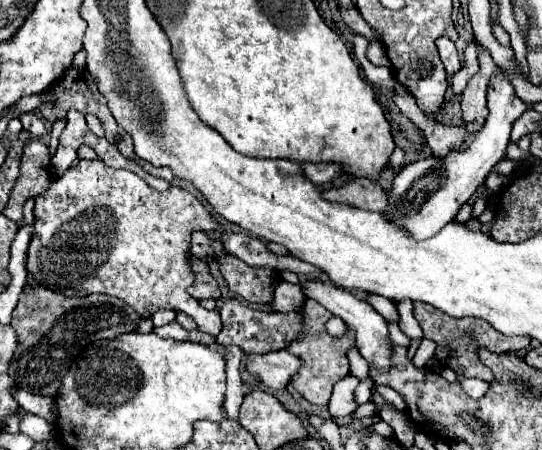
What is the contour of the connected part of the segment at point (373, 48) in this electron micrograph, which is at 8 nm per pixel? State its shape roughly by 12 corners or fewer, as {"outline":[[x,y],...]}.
{"outline":[[370,41],[366,57],[374,65],[392,67],[388,63],[384,45]]}

